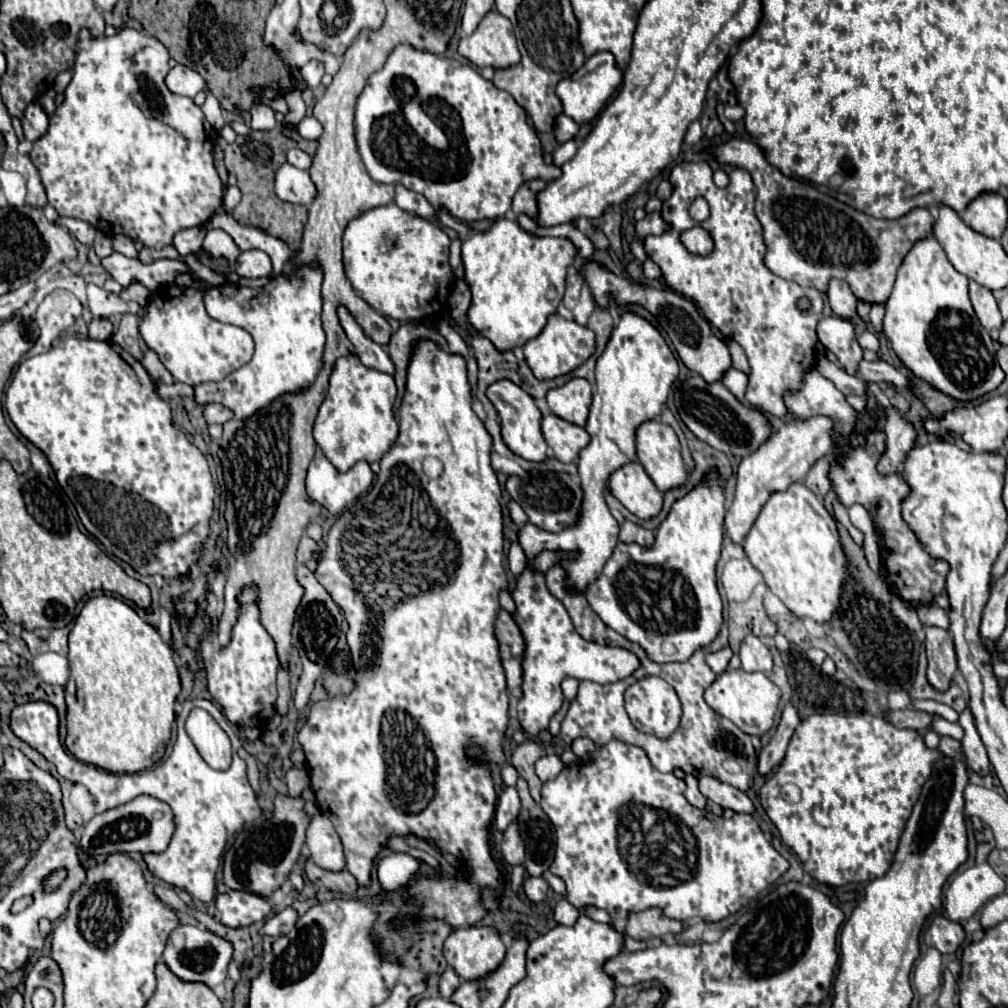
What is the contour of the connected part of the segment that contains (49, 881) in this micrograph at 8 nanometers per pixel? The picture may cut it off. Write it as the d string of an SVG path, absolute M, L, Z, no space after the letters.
M49 873L47 879L43 881L45 893L51 893L51 891L59 889L59 887L65 883L65 879L67 879L67 873Z

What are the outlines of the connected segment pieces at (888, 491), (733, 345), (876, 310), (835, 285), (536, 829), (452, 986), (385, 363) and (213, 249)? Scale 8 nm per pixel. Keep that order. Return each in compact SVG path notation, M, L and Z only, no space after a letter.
M879 429L867 433L867 443L863 447L857 447L855 451L847 453L849 459L845 459L843 465L833 461L831 465L831 481L833 489L839 495L839 499L849 507L853 503L861 503L865 509L871 509L875 501L881 501L881 507L877 509L877 535L883 545L883 573L889 585L897 591L897 595L907 601L909 605L925 605L931 603L933 595L943 593L945 589L945 575L949 571L949 565L945 561L931 561L927 555L925 547L917 541L917 537L909 531L901 517L901 499L909 493L907 483L903 477L891 475L891 477L881 477L875 471L879 455L885 451L885 433Z
M727 339L726 344L731 353L733 367L749 375L750 366L742 347L732 339Z
M873 303L873 305L871 305L871 313L869 313L869 321L871 321L871 325L873 325L877 331L881 331L883 315L885 315L885 307L883 307L883 305Z
M831 279L829 289L827 289L827 297L829 297L831 309L833 309L835 315L839 315L843 319L853 319L855 317L857 297L853 295L853 291L849 291L847 283L841 283L841 279Z
M525 779L517 781L517 791L521 797L521 833L525 841L525 865L531 877L539 877L555 855L555 833L551 819L541 811L541 807L529 795Z
M447 967L445 973L441 975L439 979L439 991L441 991L441 997L449 999L453 995L453 991L459 987L459 975L453 971L453 967Z
M345 305L337 307L337 315L341 321L341 327L345 329L349 341L355 347L355 355L361 359L361 363L369 369L377 369L377 371L385 371L391 373L395 371L391 357L387 355L387 351L383 351L381 345L377 345L373 339L369 339L363 333L363 327L355 321L355 317L349 313L349 309Z
M209 229L203 239L203 251L207 251L215 259L227 259L229 267L235 265L239 249L233 239L223 229Z

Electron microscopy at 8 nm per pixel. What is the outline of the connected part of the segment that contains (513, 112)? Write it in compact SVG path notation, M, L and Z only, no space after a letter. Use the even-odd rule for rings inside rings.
M397 45L383 69L375 71L355 107L355 129L361 159L377 183L401 183L429 199L433 207L445 207L461 221L497 219L511 209L517 189L533 179L551 183L561 177L561 169L545 165L541 141L535 129L527 123L525 111L515 99L483 79L473 67L463 65L443 55L413 51L409 45ZM415 135L443 157L415 157Z

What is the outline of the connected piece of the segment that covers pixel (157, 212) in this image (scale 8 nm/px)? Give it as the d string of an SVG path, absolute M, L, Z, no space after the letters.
M123 27L113 37L105 37L105 35L103 37L91 37L89 31L79 33L73 79L71 79L69 87L65 89L65 101L57 107L53 117L49 117L47 133L43 137L39 137L33 143L33 149L31 149L31 161L39 169L49 205L53 205L59 211L61 217L83 219L83 221L91 223L93 227L101 229L109 237L113 237L117 233L123 233L123 235L131 237L133 241L139 239L139 243L143 243L147 247L161 249L165 245L171 245L173 235L177 231L187 229L187 227L201 227L209 221L209 217L213 213L223 209L225 187L223 187L223 183L221 183L221 179L215 171L215 165L213 165L213 139L207 139L207 135L205 135L205 115L203 115L201 107L197 107L193 103L191 97L173 95L165 87L167 71L169 71L169 51L167 51L167 47L161 41L157 41L155 37L147 37L137 29Z

